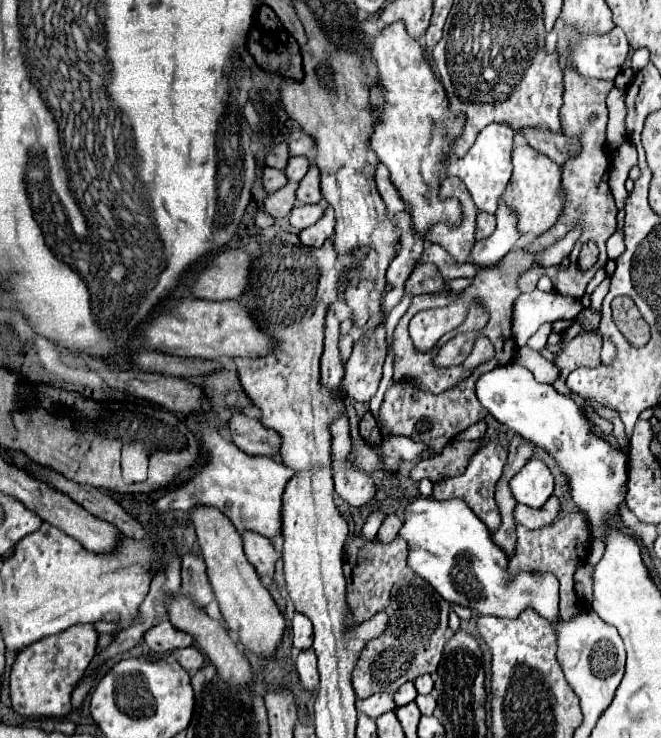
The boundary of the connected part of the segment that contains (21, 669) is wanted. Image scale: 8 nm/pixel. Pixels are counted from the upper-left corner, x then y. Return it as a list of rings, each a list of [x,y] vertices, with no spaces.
[[[74,625],[60,635],[46,637],[16,655],[10,673],[10,699],[16,713],[24,717],[66,717],[72,709],[70,695],[96,653],[98,631],[94,625]]]

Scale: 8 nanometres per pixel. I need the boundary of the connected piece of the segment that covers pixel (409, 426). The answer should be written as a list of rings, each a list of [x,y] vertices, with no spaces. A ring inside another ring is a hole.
[[[470,377],[458,387],[444,391],[440,395],[434,395],[430,391],[420,391],[414,383],[394,383],[388,387],[384,403],[380,407],[380,417],[390,433],[396,435],[408,435],[414,439],[420,439],[424,443],[432,443],[434,451],[442,451],[446,443],[450,443],[460,431],[468,429],[470,425],[478,423],[486,417],[488,411],[480,407],[476,399],[476,381]]]

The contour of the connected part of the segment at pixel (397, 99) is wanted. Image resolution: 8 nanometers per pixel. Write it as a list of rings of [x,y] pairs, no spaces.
[[[392,23],[388,25],[382,35],[374,39],[372,55],[378,61],[380,81],[384,87],[384,111],[380,113],[380,123],[374,127],[374,133],[370,137],[370,145],[378,159],[390,169],[392,183],[396,183],[396,189],[400,191],[400,197],[408,205],[408,213],[412,217],[412,229],[418,235],[424,235],[434,227],[436,223],[446,223],[450,227],[456,227],[462,223],[462,207],[458,199],[442,199],[440,185],[442,185],[442,165],[450,159],[454,151],[454,139],[460,137],[460,131],[464,129],[464,115],[452,113],[450,103],[444,91],[444,85],[440,83],[440,77],[432,71],[430,63],[424,57],[424,47],[408,35],[404,29],[404,23]]]

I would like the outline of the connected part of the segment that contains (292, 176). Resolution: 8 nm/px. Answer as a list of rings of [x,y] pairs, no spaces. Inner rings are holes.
[[[290,157],[288,167],[286,167],[286,175],[290,181],[300,181],[310,169],[310,161],[306,157]]]

